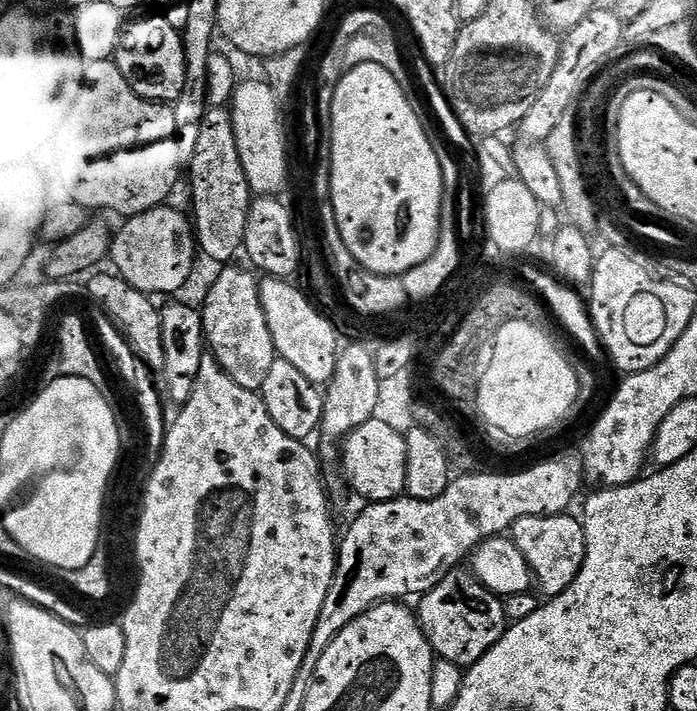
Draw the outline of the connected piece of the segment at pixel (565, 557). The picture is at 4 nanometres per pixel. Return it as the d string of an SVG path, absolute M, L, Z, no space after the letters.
M572 514L559 516L526 516L517 515L512 524L510 538L522 550L528 565L532 568L535 583L540 584L539 591L545 597L551 598L562 594L572 585L574 578L584 565L586 542L584 541L584 526Z

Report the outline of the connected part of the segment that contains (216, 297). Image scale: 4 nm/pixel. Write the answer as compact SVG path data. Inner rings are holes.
M236 266L220 270L208 292L207 304L201 309L204 333L211 351L213 348L223 367L221 369L243 389L261 391L272 365L278 359L276 346L261 302L259 279L246 270L232 267Z

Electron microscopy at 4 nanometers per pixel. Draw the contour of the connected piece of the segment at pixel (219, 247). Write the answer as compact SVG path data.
M212 108L204 117L204 123L200 126L200 134L195 137L194 144L196 144L196 153L192 156L192 194L196 202L194 226L198 235L198 246L203 255L205 252L210 259L217 260L218 265L224 266L235 261L232 259L239 254L244 240L249 239L248 215L251 214L254 199L254 193L246 178L246 170L239 154L231 111L224 108Z

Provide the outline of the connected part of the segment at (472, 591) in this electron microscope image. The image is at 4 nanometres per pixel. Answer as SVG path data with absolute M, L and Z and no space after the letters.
M457 570L441 576L438 586L427 589L419 600L418 619L424 632L428 635L428 640L432 643L435 655L441 660L459 664L465 670L477 664L504 637L510 627L505 601L487 588L471 570L465 570L465 572Z

